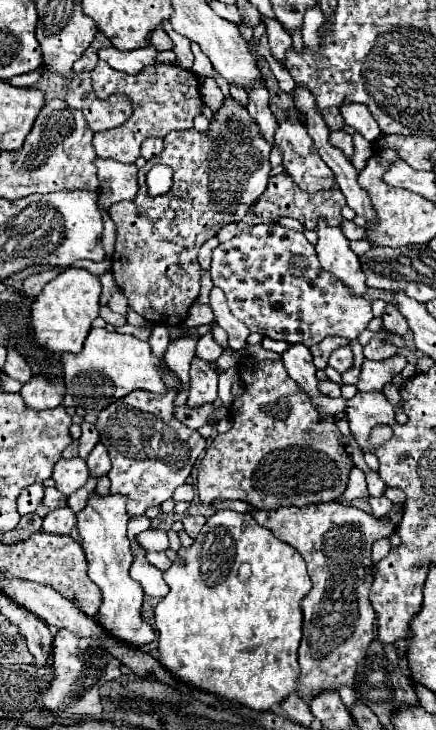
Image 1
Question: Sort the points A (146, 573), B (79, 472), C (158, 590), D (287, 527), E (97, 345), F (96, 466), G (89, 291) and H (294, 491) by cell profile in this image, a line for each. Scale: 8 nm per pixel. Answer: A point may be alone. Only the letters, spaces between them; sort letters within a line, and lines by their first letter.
A C
B
D
E
F
G
H

